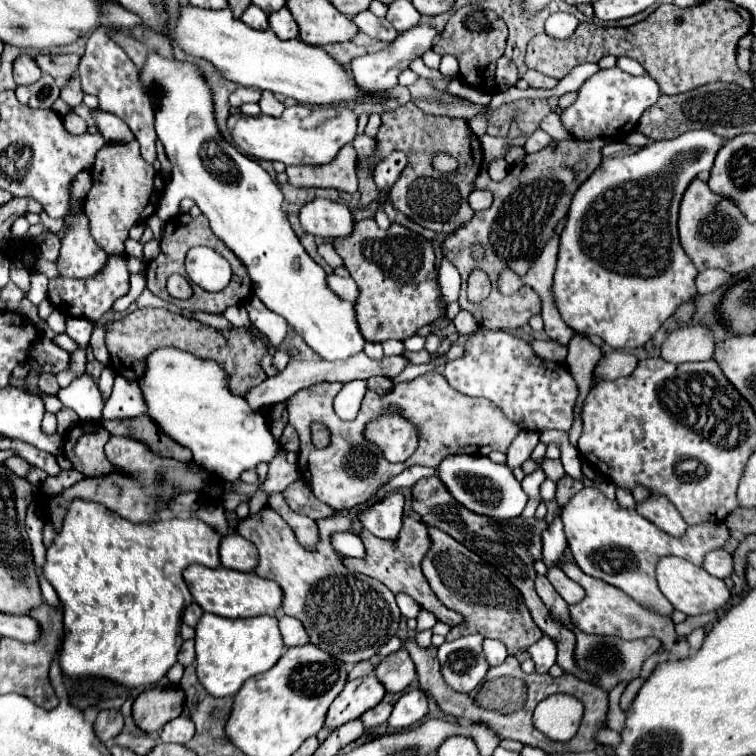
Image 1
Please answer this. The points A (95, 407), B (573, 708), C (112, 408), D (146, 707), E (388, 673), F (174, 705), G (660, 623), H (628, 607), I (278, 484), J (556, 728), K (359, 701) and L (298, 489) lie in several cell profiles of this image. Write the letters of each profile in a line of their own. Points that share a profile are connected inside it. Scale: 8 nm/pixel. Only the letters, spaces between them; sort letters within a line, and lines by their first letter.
A
B J
C
D F
E
G H
I
K
L

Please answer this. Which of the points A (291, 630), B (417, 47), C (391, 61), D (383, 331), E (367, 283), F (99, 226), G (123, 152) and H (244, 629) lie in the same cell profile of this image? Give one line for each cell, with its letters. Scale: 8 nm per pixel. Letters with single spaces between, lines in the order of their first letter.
A
B C
D E
F G
H

